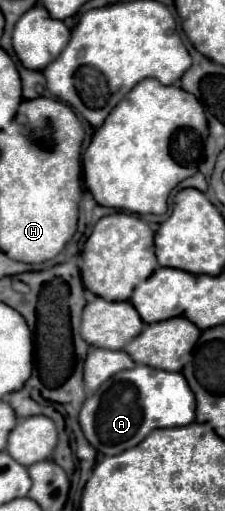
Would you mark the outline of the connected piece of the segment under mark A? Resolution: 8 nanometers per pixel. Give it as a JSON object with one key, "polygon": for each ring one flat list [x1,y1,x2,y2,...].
{"polygon":[[150,366,122,370,106,380,80,410,80,428,102,456,116,456,138,446,156,428,186,426,194,420,194,394,180,372,166,372]]}

